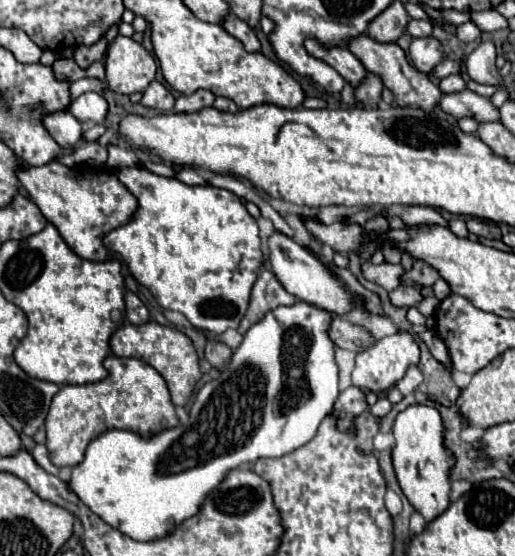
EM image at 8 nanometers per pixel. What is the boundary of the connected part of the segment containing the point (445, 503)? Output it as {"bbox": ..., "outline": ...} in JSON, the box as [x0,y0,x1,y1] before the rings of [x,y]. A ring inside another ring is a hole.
{"bbox":[393,405,455,523],"outline":[[[411,405],[401,411],[393,425],[395,447],[393,447],[393,467],[401,491],[409,503],[425,517],[429,523],[441,515],[451,503],[451,481],[449,473],[455,465],[455,455],[445,447],[445,425],[437,409],[427,405]]]}

